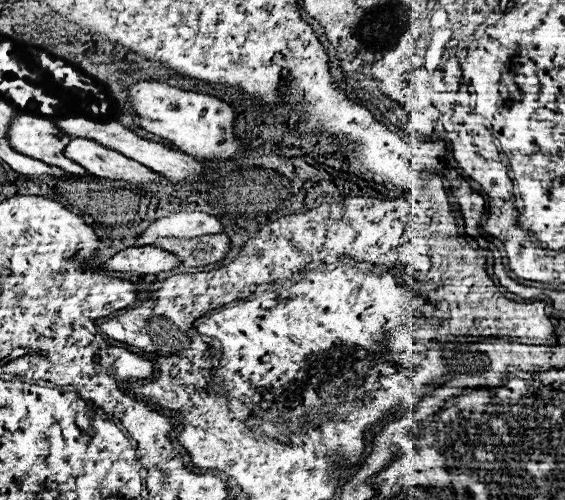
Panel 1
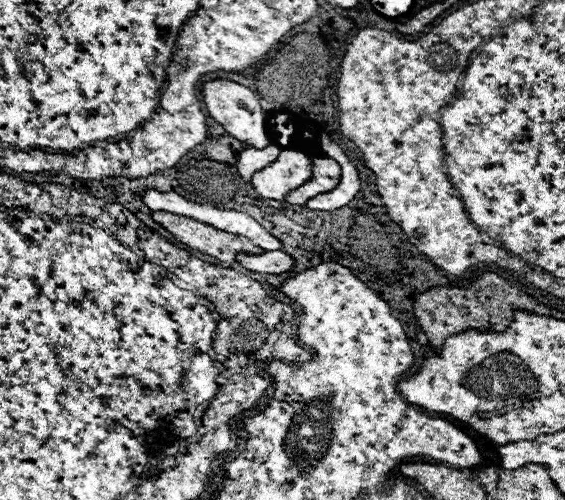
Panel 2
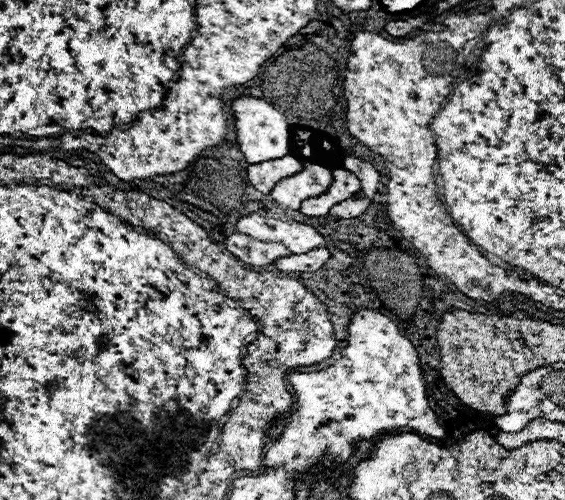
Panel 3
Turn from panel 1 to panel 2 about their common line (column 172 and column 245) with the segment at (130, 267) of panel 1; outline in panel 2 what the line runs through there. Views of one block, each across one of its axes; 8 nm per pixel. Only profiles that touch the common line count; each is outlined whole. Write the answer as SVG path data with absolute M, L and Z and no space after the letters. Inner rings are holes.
M282 250L266 252L262 256L250 256L250 254L238 254L236 258L244 268L252 272L264 272L264 274L282 274L294 268L294 258Z

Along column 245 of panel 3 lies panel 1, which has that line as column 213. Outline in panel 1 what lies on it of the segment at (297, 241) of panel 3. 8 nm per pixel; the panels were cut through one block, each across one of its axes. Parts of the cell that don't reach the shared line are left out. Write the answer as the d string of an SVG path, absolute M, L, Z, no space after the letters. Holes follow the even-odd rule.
M172 212L160 220L154 220L134 244L154 244L158 236L178 236L178 238L198 238L202 234L218 234L222 224L204 212Z

